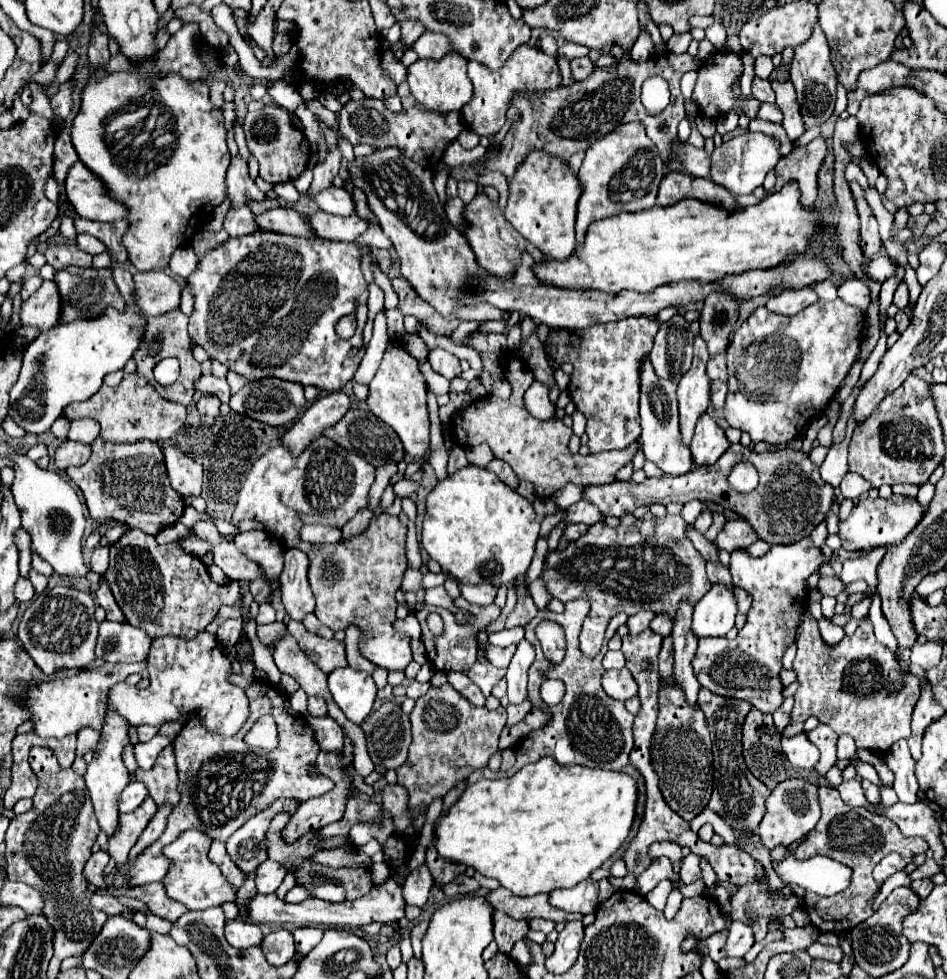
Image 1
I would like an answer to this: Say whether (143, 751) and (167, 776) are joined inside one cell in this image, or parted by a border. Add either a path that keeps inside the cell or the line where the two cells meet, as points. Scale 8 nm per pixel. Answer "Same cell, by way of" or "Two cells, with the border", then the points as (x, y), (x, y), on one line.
Two cells, with the border (138, 768), (144, 769), (144, 771), (151, 770), (161, 751), (165, 747), (171, 746)

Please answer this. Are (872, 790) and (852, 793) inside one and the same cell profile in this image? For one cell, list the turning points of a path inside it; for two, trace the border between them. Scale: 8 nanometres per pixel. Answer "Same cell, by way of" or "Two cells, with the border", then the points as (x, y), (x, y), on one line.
Two cells, with the border (861, 782), (861, 785), (863, 786), (863, 791), (865, 792), (865, 799), (867, 799), (867, 801), (873, 805), (882, 803)

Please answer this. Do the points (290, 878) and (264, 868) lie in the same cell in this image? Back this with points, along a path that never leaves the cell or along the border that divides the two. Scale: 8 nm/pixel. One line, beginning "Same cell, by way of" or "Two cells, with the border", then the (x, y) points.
Two cells, with the border (275, 893), (275, 891), (283, 882), (288, 871)

